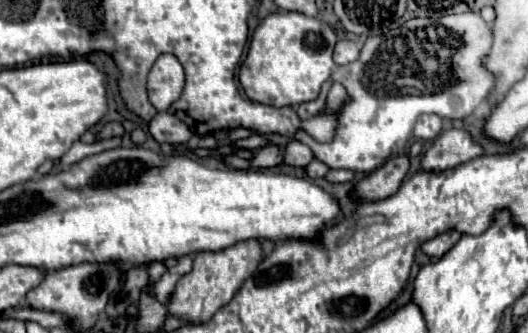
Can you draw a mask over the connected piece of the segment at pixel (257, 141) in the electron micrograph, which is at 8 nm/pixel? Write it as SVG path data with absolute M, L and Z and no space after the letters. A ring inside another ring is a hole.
M257 134L247 136L247 138L239 138L239 140L235 140L235 142L233 142L233 146L235 146L235 148L247 148L247 150L255 150L255 148L265 146L265 144L267 144L267 142L265 142L261 136L257 136Z

